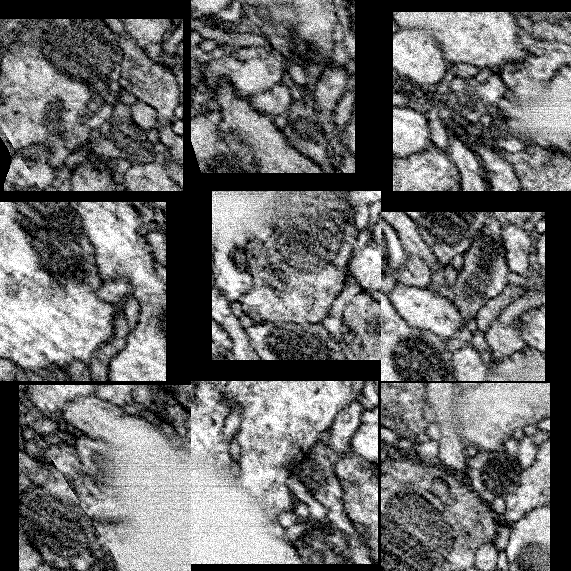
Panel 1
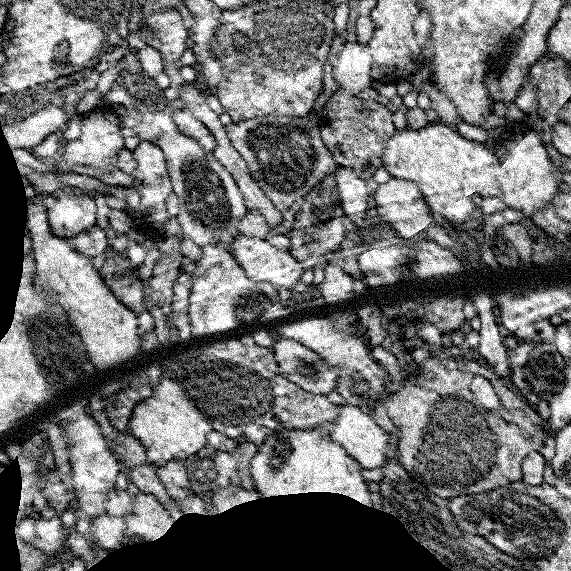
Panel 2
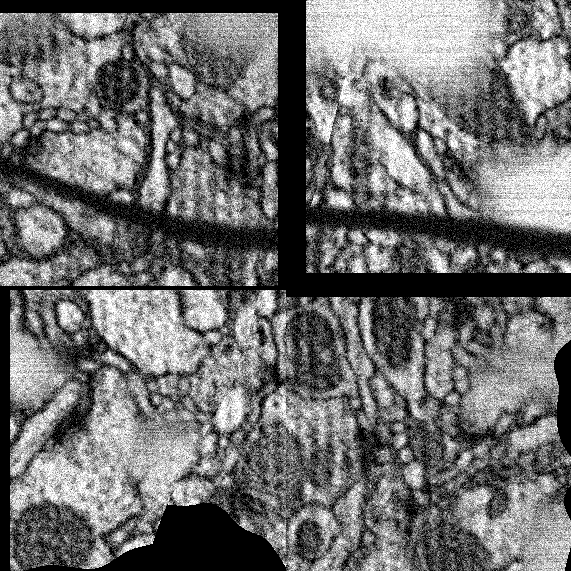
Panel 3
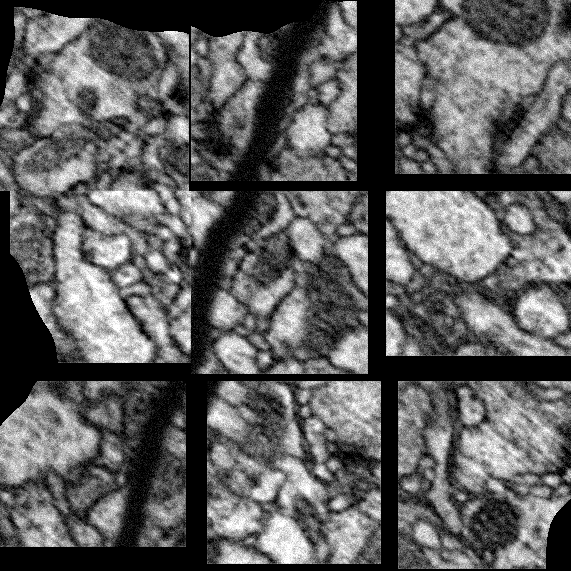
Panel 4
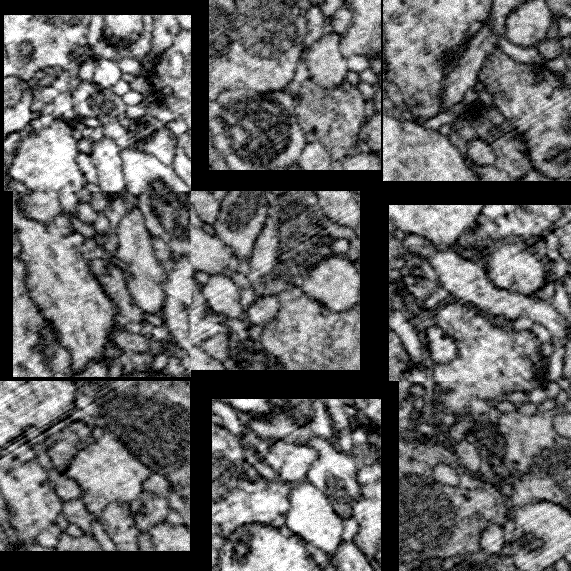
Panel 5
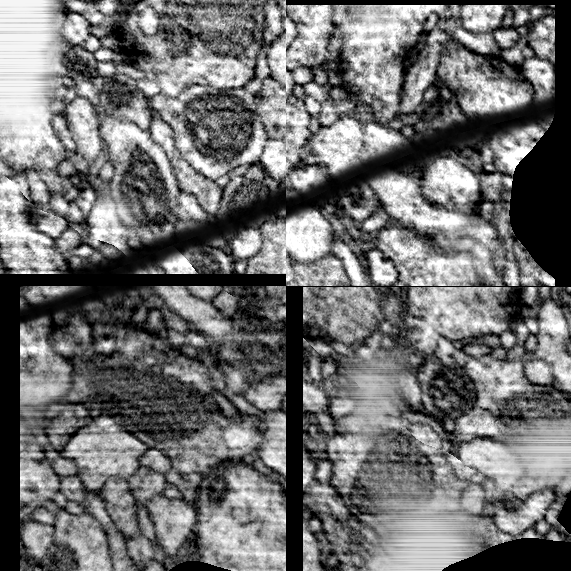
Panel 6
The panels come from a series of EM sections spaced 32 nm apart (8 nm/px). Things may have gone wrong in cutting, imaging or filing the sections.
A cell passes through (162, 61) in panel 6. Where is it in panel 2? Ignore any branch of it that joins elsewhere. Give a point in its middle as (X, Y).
(273, 53)

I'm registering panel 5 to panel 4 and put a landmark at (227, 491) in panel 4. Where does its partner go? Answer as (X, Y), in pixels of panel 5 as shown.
(258, 474)

